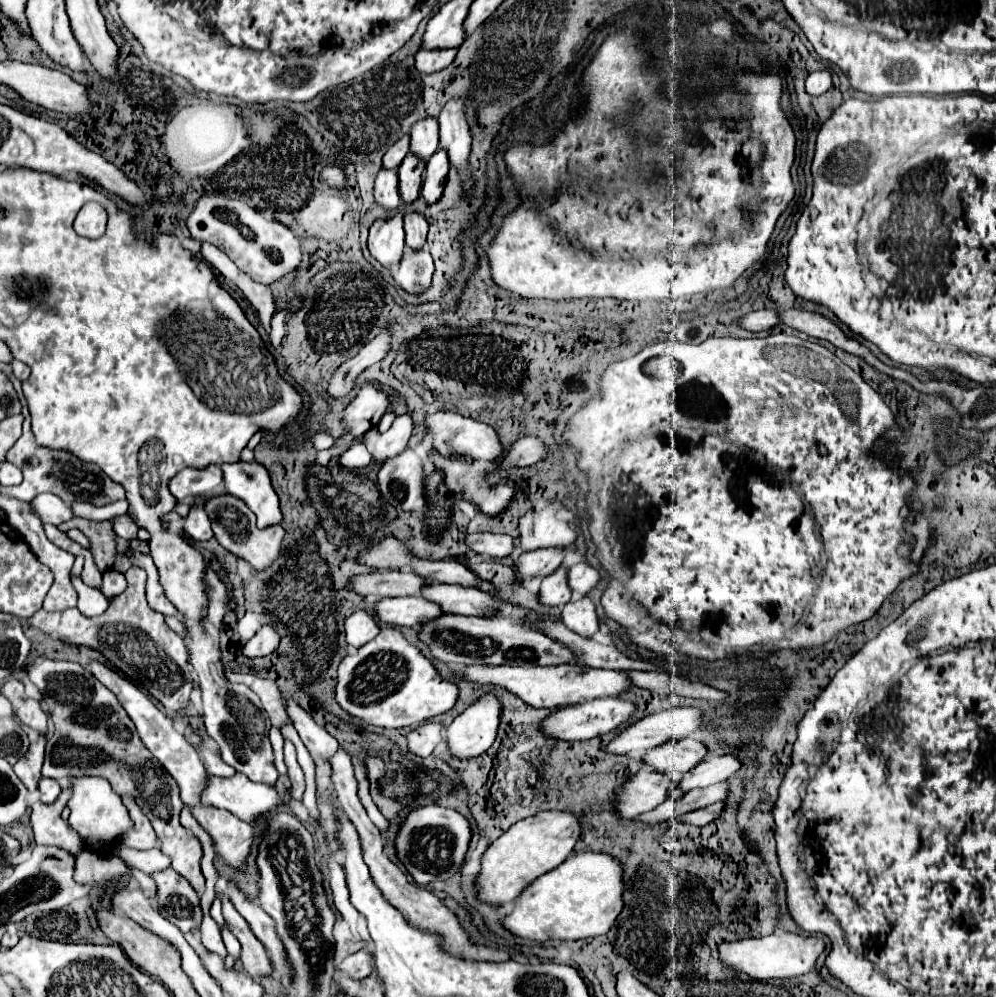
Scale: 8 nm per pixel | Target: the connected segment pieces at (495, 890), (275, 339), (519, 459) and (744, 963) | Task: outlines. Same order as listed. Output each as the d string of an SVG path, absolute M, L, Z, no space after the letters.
M543 811L541 815L517 821L499 839L491 841L483 853L481 871L475 877L475 897L487 905L511 903L533 879L559 867L573 853L577 839L577 819L565 811Z
M283 310L276 313L271 320L270 344L273 347L281 345L282 338L285 336L285 320L289 310Z
M523 437L517 439L507 453L497 461L499 469L511 469L511 467L527 467L545 457L545 445L537 437Z
M775 931L765 937L747 937L737 939L731 943L721 943L719 963L735 973L747 975L751 979L785 979L785 977L799 977L809 973L815 967L817 957L825 949L825 943L819 935L795 935L787 931Z

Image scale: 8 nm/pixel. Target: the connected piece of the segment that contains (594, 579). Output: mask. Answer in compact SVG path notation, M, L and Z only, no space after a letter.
M577 563L567 571L567 585L575 595L585 595L599 583L599 571L587 563Z

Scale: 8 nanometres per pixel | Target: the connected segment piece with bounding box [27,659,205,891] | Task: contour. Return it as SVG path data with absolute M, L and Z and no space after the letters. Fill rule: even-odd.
M37 659L27 667L27 672L33 684L43 691L43 701L49 705L49 713L55 721L55 731L45 745L45 763L41 769L43 777L61 779L65 775L101 775L109 779L119 795L131 795L139 809L147 815L161 839L161 851L171 859L171 867L189 879L197 891L201 891L201 887L205 887L205 877L199 867L203 847L199 839L191 837L179 821L179 813L183 809L179 787L143 745L133 721L125 715L117 697L79 663ZM87 711L91 711L91 717ZM85 749L107 757L85 757Z

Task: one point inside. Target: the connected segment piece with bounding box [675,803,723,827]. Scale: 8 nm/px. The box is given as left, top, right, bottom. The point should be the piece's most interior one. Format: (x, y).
(703, 816)

